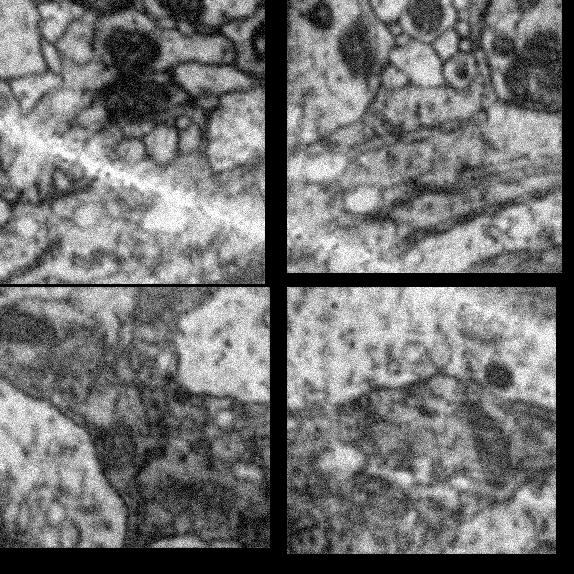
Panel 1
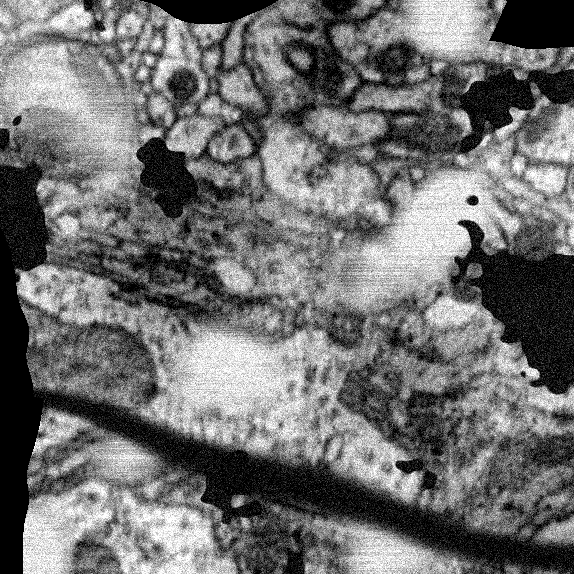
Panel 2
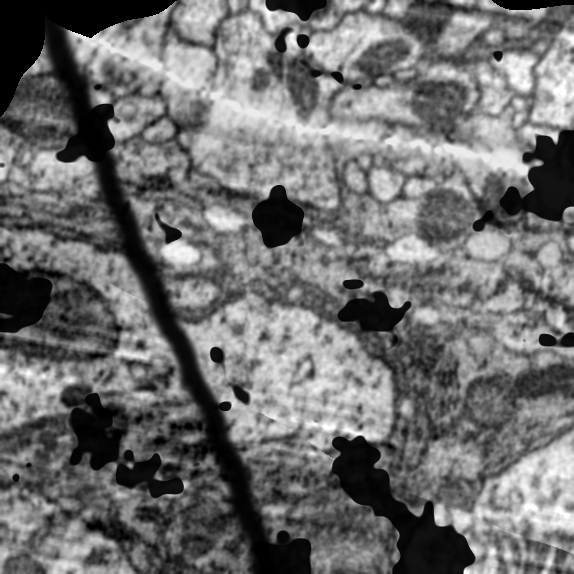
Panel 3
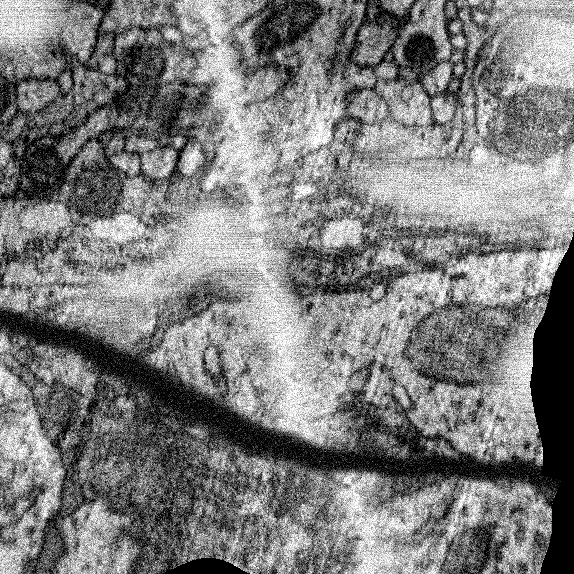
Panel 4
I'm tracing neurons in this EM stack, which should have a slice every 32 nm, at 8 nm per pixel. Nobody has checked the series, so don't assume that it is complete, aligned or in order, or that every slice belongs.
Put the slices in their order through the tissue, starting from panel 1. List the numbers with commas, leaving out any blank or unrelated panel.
1, 3, 4, 2

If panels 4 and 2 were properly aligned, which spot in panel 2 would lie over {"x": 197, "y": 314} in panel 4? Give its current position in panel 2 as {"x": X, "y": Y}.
{"x": 356, "y": 406}

